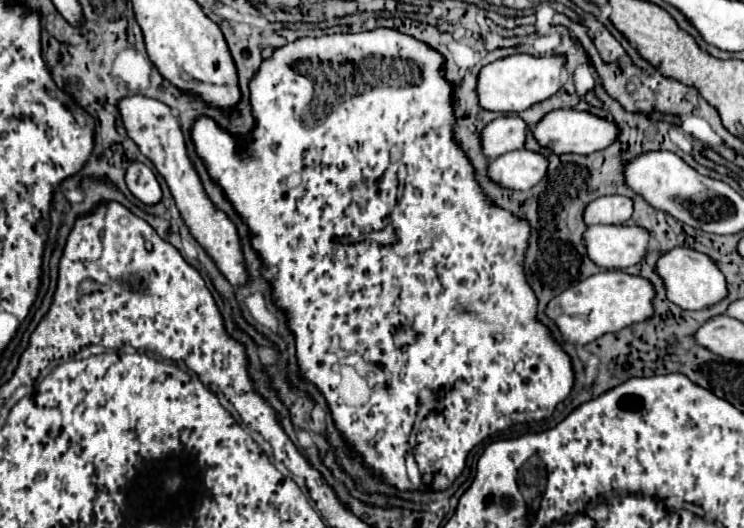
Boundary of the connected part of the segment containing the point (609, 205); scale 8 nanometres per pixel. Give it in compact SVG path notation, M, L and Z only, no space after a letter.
M603 196L587 204L583 222L591 224L625 224L633 214L633 202L625 196Z

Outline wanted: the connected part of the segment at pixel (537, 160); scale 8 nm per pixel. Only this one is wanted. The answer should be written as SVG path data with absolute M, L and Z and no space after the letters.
M515 150L487 164L487 178L501 188L527 190L547 174L547 160L529 150Z

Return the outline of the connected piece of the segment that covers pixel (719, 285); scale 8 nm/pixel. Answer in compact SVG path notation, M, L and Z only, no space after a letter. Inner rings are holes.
M677 246L669 252L663 252L659 256L659 260L655 262L655 270L657 270L659 278L663 280L667 298L683 310L701 310L727 296L725 276L721 274L721 270L713 264L713 260L709 256L695 252L691 248Z

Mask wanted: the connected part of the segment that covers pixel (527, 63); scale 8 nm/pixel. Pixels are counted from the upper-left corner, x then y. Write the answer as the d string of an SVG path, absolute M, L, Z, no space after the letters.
M515 54L503 60L495 60L481 68L477 76L477 98L479 106L489 112L523 112L529 106L547 100L559 90L557 74L563 70L565 58L563 56L549 56L549 58L533 58L527 54Z

